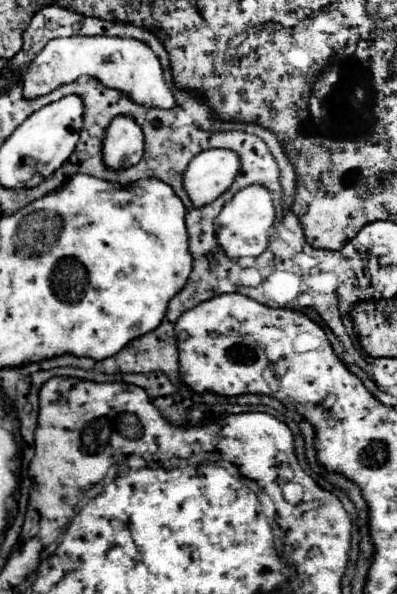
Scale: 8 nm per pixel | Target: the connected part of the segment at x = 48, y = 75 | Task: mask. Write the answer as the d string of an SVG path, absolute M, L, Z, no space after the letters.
M73 35L51 39L29 65L29 71L25 75L25 97L33 99L39 95L47 95L59 85L73 83L81 75L95 77L107 87L123 91L139 105L163 109L175 107L175 97L163 79L163 67L155 51L139 39L109 35Z

